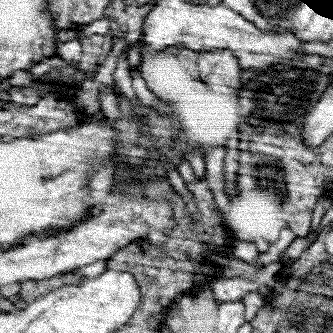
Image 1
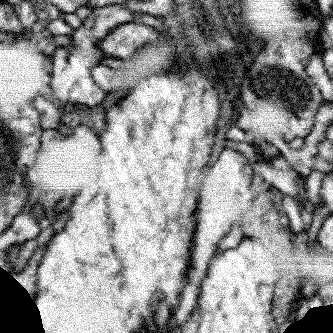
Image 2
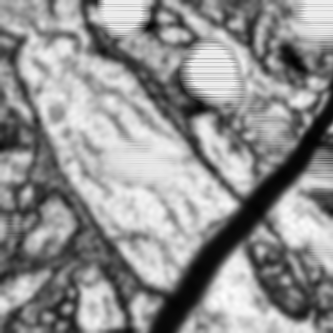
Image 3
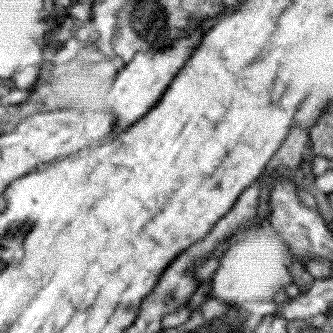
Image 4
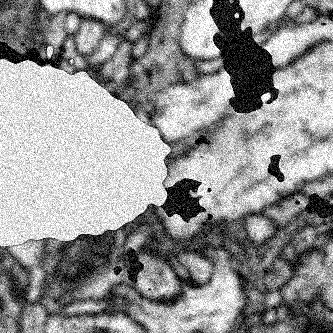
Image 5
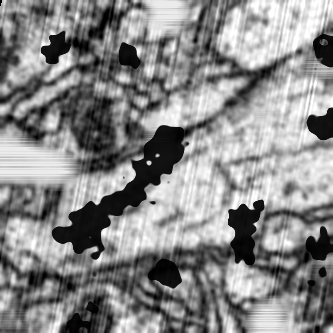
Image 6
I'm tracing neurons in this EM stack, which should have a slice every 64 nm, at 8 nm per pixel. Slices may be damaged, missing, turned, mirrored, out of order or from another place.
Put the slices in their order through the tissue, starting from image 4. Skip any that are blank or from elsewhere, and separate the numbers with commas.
4, 3, 6, 2, 5, 1

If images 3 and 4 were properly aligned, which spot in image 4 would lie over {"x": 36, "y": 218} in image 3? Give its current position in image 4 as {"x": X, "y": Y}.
{"x": 300, "y": 189}

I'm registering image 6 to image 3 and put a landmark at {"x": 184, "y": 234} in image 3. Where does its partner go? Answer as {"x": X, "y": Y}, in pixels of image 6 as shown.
{"x": 223, "y": 183}

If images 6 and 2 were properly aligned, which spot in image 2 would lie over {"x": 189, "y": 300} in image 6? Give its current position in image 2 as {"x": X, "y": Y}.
{"x": 94, "y": 36}

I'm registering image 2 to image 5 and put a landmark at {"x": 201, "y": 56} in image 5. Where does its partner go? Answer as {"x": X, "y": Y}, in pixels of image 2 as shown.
{"x": 237, "y": 251}

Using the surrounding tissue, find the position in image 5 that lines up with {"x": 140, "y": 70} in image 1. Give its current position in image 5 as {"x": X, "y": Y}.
{"x": 228, "y": 255}

